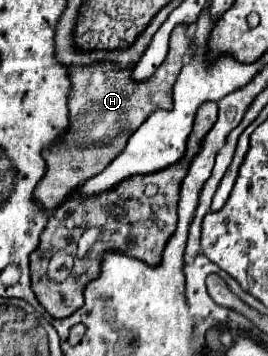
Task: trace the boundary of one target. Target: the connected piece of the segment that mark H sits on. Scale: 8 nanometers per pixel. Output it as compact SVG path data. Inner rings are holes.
M178 25L170 37L170 51L166 61L156 69L156 73L146 83L134 83L130 79L132 69L120 69L112 63L98 63L90 67L70 69L70 129L64 141L46 149L42 155L46 159L46 175L34 189L34 203L40 211L52 213L62 205L78 187L88 179L102 173L126 147L130 135L144 123L144 119L156 109L172 109L172 87L184 65L184 55L190 51L190 39L186 37L186 27Z

